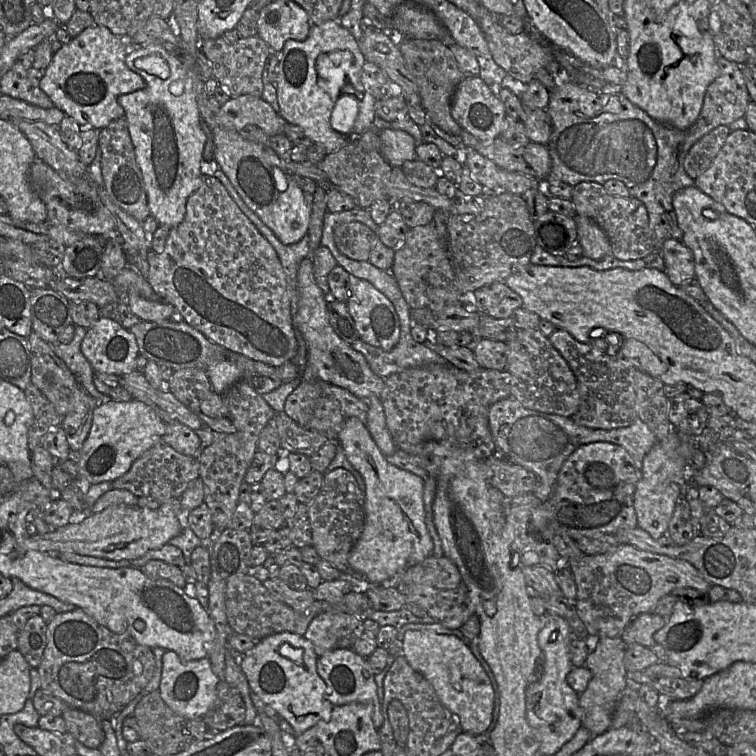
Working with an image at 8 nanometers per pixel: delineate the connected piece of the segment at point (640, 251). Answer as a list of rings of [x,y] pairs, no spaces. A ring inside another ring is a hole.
[[[580,182],[573,187],[571,202],[576,215],[590,218],[605,232],[611,244],[611,256],[619,260],[637,260],[657,252],[648,212],[640,200],[611,195],[600,183]]]

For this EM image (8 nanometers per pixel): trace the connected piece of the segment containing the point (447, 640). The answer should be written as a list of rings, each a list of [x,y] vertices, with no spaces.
[[[408,630],[403,637],[402,655],[431,684],[464,732],[473,736],[486,732],[492,721],[495,694],[491,680],[469,646],[454,635]]]

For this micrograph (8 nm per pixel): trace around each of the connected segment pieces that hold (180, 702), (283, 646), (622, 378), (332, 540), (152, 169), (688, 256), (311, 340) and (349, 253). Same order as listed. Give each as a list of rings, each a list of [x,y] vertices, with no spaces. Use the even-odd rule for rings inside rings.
[[[167,650],[162,659],[162,677],[159,692],[164,702],[177,714],[188,718],[203,718],[217,695],[218,676],[211,668],[208,657],[184,662],[178,654]]]
[[[292,632],[269,635],[246,653],[240,655],[240,666],[247,677],[251,690],[267,705],[272,707],[292,727],[295,735],[302,734],[318,721],[329,721],[334,705],[326,696],[326,683],[317,672],[318,655],[311,641]]]
[[[557,328],[549,336],[549,341],[576,376],[580,404],[572,418],[577,424],[593,429],[610,430],[630,426],[638,418],[633,386],[635,367],[618,360],[617,354],[611,355],[611,358],[606,351],[579,342],[563,329]]]
[[[337,468],[337,469],[334,469],[330,472],[324,473],[321,489],[320,489],[319,493],[317,494],[317,496],[315,498],[313,498],[311,500],[311,502],[308,504],[308,509],[309,509],[308,521],[310,523],[311,530],[312,530],[312,541],[313,541],[312,545],[316,549],[320,559],[324,559],[324,560],[330,562],[342,574],[350,573],[350,574],[353,574],[353,575],[357,575],[350,570],[350,568],[348,566],[348,558],[349,558],[349,555],[350,555],[353,547],[355,546],[356,542],[358,541],[358,539],[359,539],[359,537],[362,533],[364,524],[365,524],[365,518],[366,518],[366,490],[361,490],[360,489],[357,480],[355,479],[355,477],[353,476],[353,474],[350,471],[348,471],[344,468]]]
[[[130,43],[126,64],[131,71],[143,78],[146,86],[141,90],[121,95],[118,102],[125,112],[124,118],[128,123],[136,162],[145,184],[150,215],[157,220],[159,225],[167,225],[172,228],[183,221],[189,197],[201,186],[201,162],[207,135],[202,128],[202,119],[196,100],[197,80],[200,78],[195,66],[194,69],[188,68],[164,46],[157,43],[147,46],[131,46]],[[151,56],[159,57],[167,62],[169,69],[167,77],[161,77],[136,66],[137,59]]]
[[[665,240],[661,255],[665,261],[664,272],[674,285],[681,286],[695,277],[694,255],[681,240]]]
[[[311,257],[303,259],[300,263],[297,276],[298,310],[295,318],[295,327],[301,332],[309,350],[309,364],[319,380],[332,383],[349,390],[356,397],[368,400],[372,396],[380,397],[385,388],[385,379],[375,374],[370,368],[364,355],[356,351],[349,343],[344,341],[333,329],[328,316],[328,298],[317,285],[314,276],[314,265]]]
[[[355,221],[336,226],[334,240],[340,252],[348,258],[368,261],[378,237],[367,225]]]

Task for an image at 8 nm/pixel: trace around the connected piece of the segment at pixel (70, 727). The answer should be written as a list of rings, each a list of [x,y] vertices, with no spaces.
[[[69,707],[62,714],[68,732],[76,740],[92,749],[99,749],[104,741],[105,734],[100,721],[93,715],[80,709]]]

